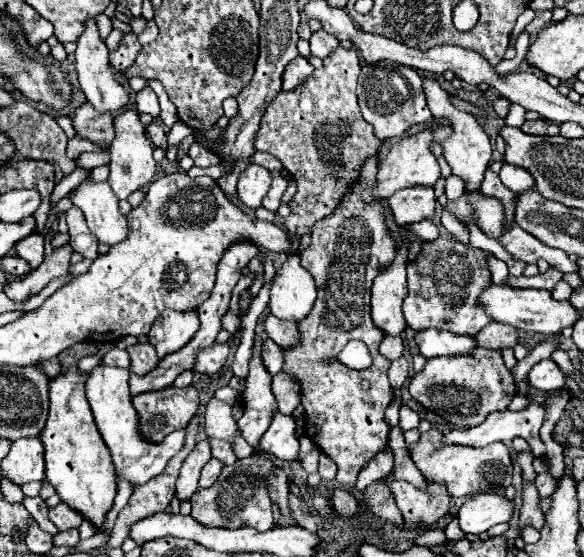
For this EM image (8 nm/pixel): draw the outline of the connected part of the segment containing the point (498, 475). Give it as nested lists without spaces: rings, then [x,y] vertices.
[[[437,429],[423,433],[419,443],[413,445],[411,457],[413,457],[415,465],[419,467],[419,471],[429,481],[445,483],[451,497],[471,497],[475,493],[483,493],[483,491],[491,491],[491,489],[497,489],[501,493],[501,491],[505,491],[505,487],[511,485],[513,463],[511,463],[507,445],[491,443],[483,449],[467,449],[461,445],[445,445],[445,449],[439,449],[439,453],[435,453],[433,447],[435,447],[435,441],[439,441],[439,437],[443,437],[443,433]]]

